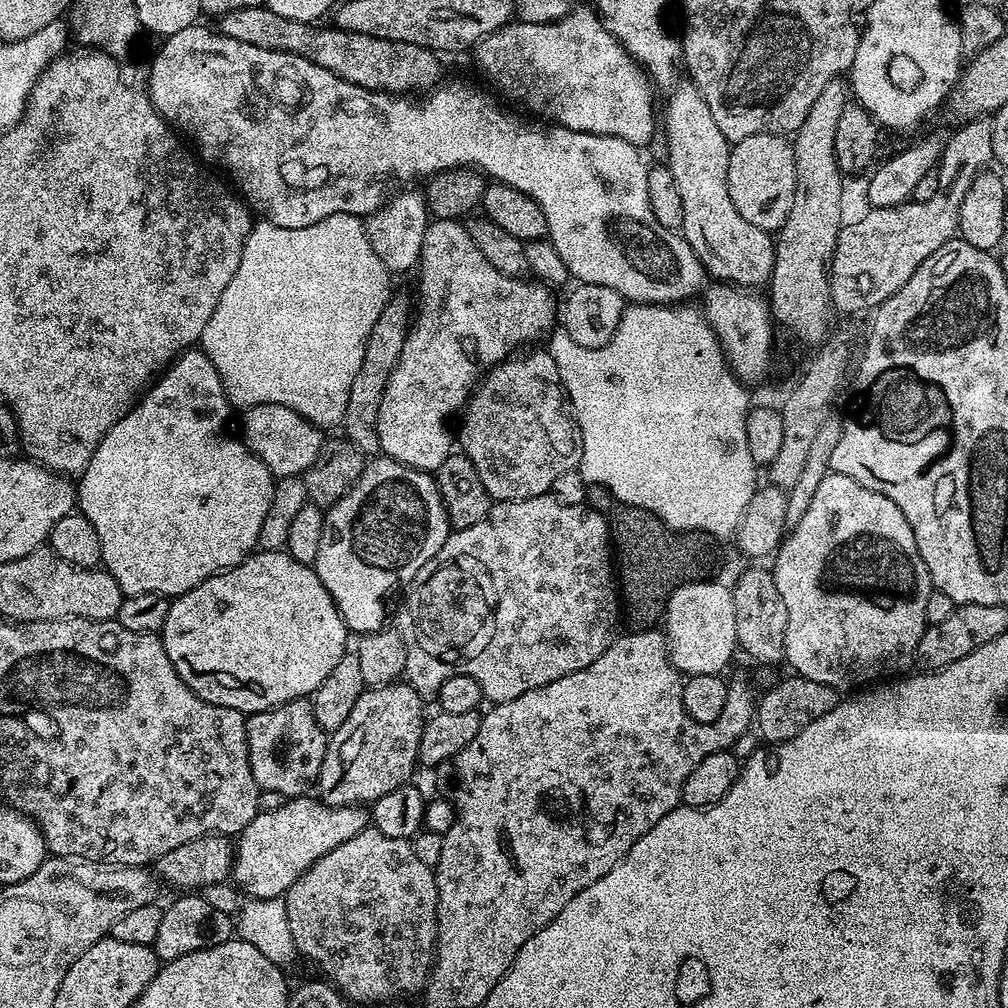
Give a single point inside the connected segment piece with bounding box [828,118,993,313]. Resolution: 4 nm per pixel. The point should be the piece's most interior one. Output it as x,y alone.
874,257

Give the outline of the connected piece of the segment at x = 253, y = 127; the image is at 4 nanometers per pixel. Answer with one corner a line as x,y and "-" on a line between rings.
200,22
191,24
186,30
178,30
178,34
167,37
161,43
164,45
157,50
156,57
152,60
152,69
148,72
146,91
148,97
152,99
152,105
158,110
158,114
162,114
162,118
168,121
177,133
187,137
194,145
195,151
209,165
217,164
218,167
232,172
233,178
240,183
239,191
250,205
251,211
256,214
261,212
264,215
261,217
267,223
283,228
301,228
302,226
314,226
314,222
322,222
322,218
330,218
330,214
350,214
367,218
379,208
384,207
390,196
388,183
391,180
412,180
415,176
431,178
437,172
472,169
479,170
495,183
505,184
526,194
534,202
538,202
538,206
542,206
542,214
546,214
546,226
548,227
547,239
552,241
554,250
558,250
558,258
566,262
569,277
575,278
581,284
600,283
602,286
610,286
622,296
624,301
633,304
674,305
691,301
693,299
691,296
703,286
704,280
706,281
705,270
699,258
694,254
694,250
690,250
690,246
684,241
683,235
680,232
666,230
666,226
661,226
658,218
654,218
654,210
650,210
650,194
646,190
649,165
644,164
643,158
640,157
641,149
630,142
623,141
620,137
580,133
578,130
559,126
539,128
536,124
527,124
522,117
511,116
510,113
503,112
486,93
479,92
478,89
471,88
470,85
463,84
460,80
452,80
444,85
441,83
439,87
432,90
437,90
437,92
430,93
425,100
416,100
420,98
409,98
404,94
366,90
362,86
354,86
354,82
346,82
338,78
338,74
330,74
330,70
298,54
266,50
262,46
250,46
250,42
237,42
234,38
226,38
218,30
212,29
211,32
202,25
203,23

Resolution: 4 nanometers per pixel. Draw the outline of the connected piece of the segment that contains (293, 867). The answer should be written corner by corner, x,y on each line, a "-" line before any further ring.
312,794
285,799
278,810
257,812
255,818
239,833
234,844
234,863
231,879
245,897
265,900
283,897
294,882
322,854
330,854
334,846
354,838
369,827
370,812
367,807
335,808
323,804

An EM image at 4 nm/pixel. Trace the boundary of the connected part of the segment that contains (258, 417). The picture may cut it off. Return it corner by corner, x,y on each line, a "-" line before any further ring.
255,404
243,409
242,415
239,439
271,470
273,477
300,476
314,463
325,446
325,433
302,418
302,414
286,406

